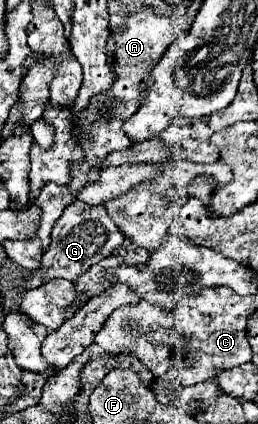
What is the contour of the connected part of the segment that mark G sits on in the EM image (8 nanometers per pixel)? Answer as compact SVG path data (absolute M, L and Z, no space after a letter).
M76 200L70 206L66 206L62 216L54 224L52 242L48 246L48 252L42 258L42 266L36 271L30 272L28 276L18 278L16 288L22 288L22 290L38 288L54 278L66 278L70 282L76 282L84 272L90 270L90 266L112 256L114 250L118 246L122 246L122 242L124 242L124 234L120 234L120 230L114 226L114 222L110 220L110 216L102 204L88 206L80 200Z

